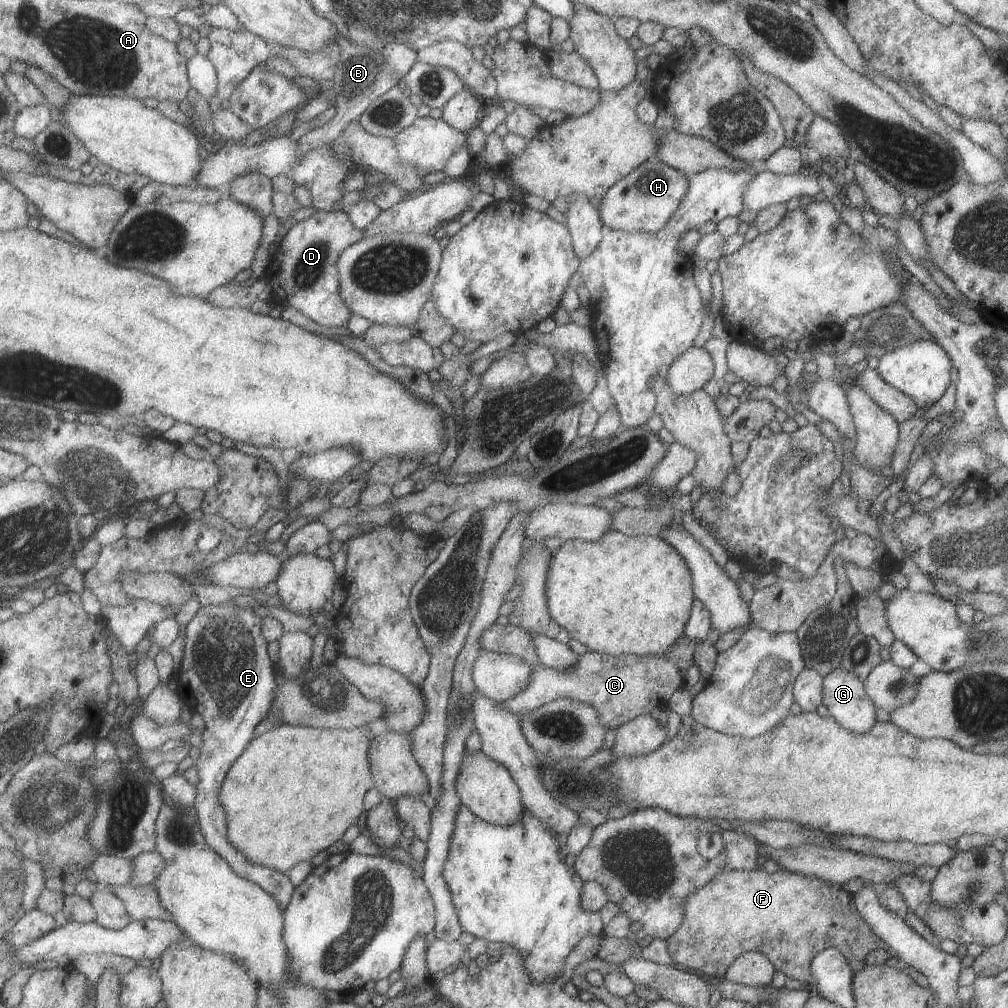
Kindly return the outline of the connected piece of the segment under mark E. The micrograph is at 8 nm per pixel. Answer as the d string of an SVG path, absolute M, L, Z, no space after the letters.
M231 600L218 606L202 607L187 623L181 668L176 679L178 690L192 712L198 712L205 722L203 744L195 760L199 782L195 813L202 824L207 842L239 876L260 884L263 890L278 900L283 911L291 904L296 886L285 873L266 866L254 865L228 839L226 812L220 803L220 792L235 761L255 740L255 728L272 711L278 695L275 662L270 655L269 642L263 634L262 622L252 608L235 608Z

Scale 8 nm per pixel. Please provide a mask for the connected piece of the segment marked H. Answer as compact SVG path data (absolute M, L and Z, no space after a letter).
M653 157L614 182L595 208L604 229L622 233L657 232L669 220L671 213L675 212L686 190L685 175Z

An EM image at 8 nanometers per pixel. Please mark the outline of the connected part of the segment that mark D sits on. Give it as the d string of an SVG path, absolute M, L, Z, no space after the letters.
M344 210L318 211L295 224L270 257L264 274L271 283L274 303L283 308L292 306L325 328L344 326L351 314L338 295L339 273L336 262L341 251L351 243L357 243L363 238L362 234L362 230L351 224Z

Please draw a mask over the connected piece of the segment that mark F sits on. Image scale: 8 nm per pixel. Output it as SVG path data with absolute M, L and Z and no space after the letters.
M762 868L750 871L721 871L684 900L682 921L665 942L673 965L691 968L706 979L722 978L726 968L739 953L757 951L763 953L774 970L781 972L786 978L811 984L810 988L813 988L815 980L809 972L810 962L818 952L826 948L841 950L854 973L865 968L864 958L869 948L863 948L863 944L867 946L869 940L861 936L861 919L853 902L853 894L843 890L837 883L783 869L772 873Z

